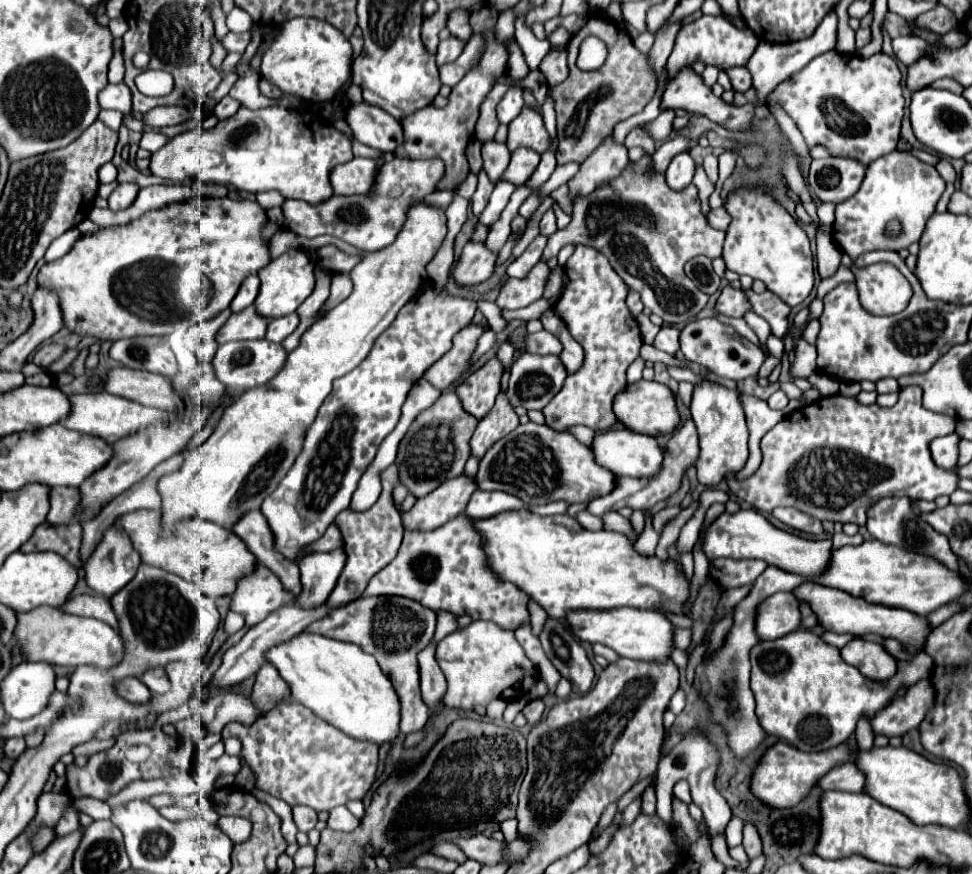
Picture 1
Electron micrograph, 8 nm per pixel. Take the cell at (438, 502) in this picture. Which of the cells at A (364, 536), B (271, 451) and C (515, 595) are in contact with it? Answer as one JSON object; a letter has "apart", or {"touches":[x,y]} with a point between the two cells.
{"A":{"touches":[402,522]},"B":"apart","C":{"touches":[435,528]}}

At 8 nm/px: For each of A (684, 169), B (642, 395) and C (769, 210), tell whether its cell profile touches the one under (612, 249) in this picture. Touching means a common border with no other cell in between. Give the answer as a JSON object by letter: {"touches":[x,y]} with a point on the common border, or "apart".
{"A":{"touches":[671,187]},"B":"apart","C":{"touches":[723,243]}}

